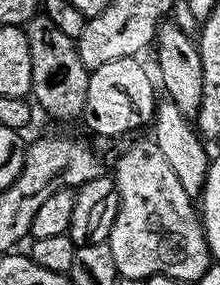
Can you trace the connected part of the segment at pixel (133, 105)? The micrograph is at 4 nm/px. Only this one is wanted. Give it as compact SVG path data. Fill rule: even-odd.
M121 57L117 61L108 61L105 65L101 65L95 71L90 72L81 123L84 123L93 134L127 135L130 131L135 131L138 127L145 126L146 123L148 126L154 120L155 104L157 102L155 87L157 91L157 83L153 78L152 72L150 75L139 62L138 58Z

